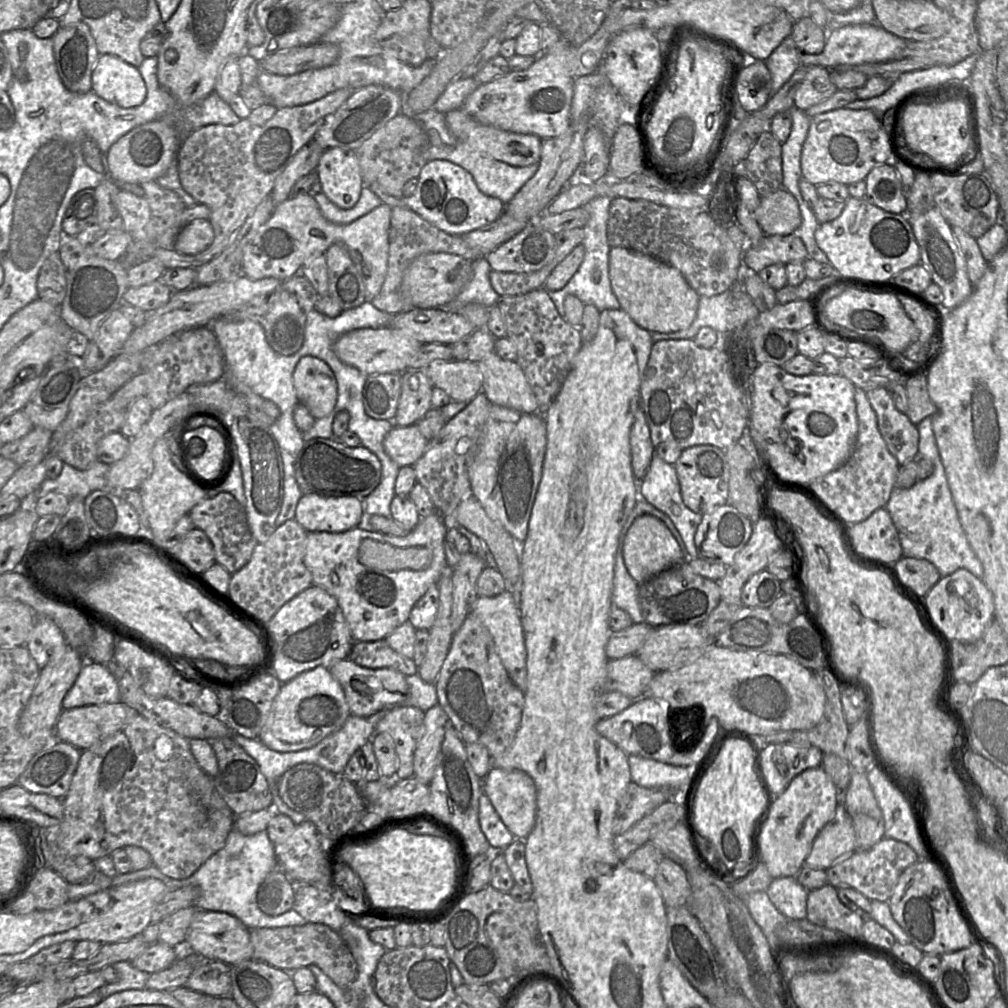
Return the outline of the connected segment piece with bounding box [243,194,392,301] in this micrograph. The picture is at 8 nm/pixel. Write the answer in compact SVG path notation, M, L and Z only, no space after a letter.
M290 194L287 200L275 207L268 221L246 245L243 275L254 280L274 277L285 281L300 273L307 259L325 254L331 245L340 244L348 250L365 285L366 301L370 301L379 294L387 274L391 212L392 208L382 203L349 224L335 224L323 216L313 195Z

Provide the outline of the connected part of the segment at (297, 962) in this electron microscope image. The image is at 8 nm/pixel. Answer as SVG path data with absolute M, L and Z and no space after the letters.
M321 923L303 926L250 929L252 959L293 972L301 967L318 966L339 988L347 988L357 977L357 964L337 931Z

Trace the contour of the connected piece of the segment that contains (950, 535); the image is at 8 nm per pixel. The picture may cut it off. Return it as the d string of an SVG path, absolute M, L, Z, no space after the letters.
M932 417L922 419L917 429L918 457L929 459L933 463L934 471L931 476L917 481L910 488L894 487L885 505L898 531L903 556L930 561L938 569L941 577L958 569L966 569L982 579L983 565L971 548L960 523L934 437Z

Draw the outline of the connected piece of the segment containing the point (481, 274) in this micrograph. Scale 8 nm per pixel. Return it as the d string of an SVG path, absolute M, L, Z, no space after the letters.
M485 257L473 260L471 279L446 308L451 311L459 311L468 303L477 303L487 307L495 306L500 296L491 286L489 280L491 270Z

